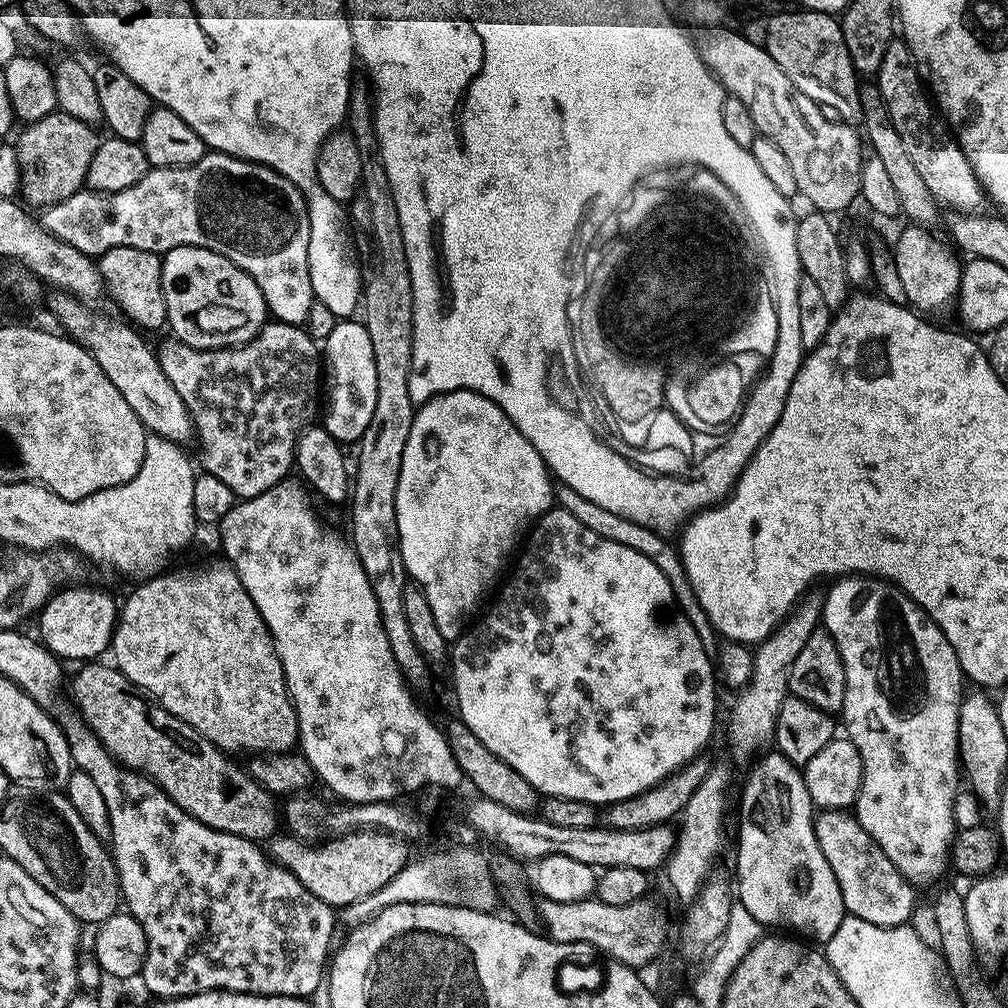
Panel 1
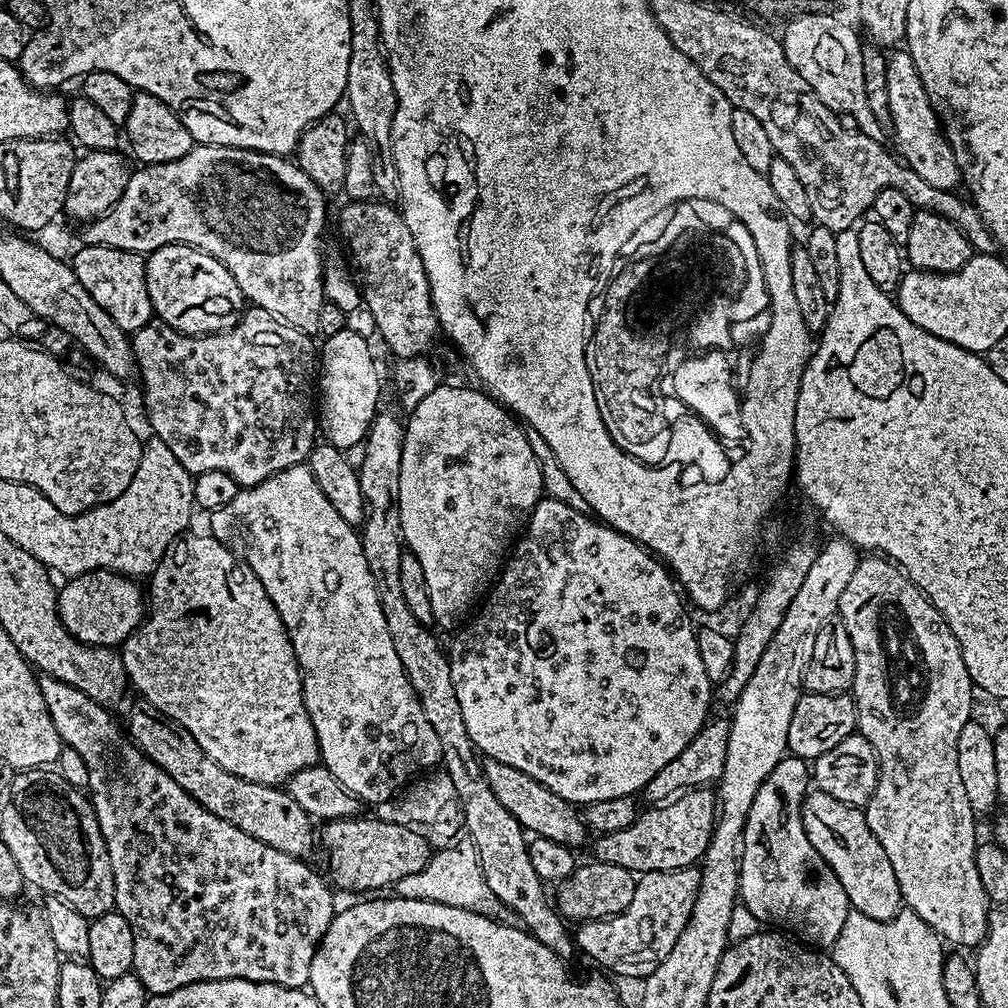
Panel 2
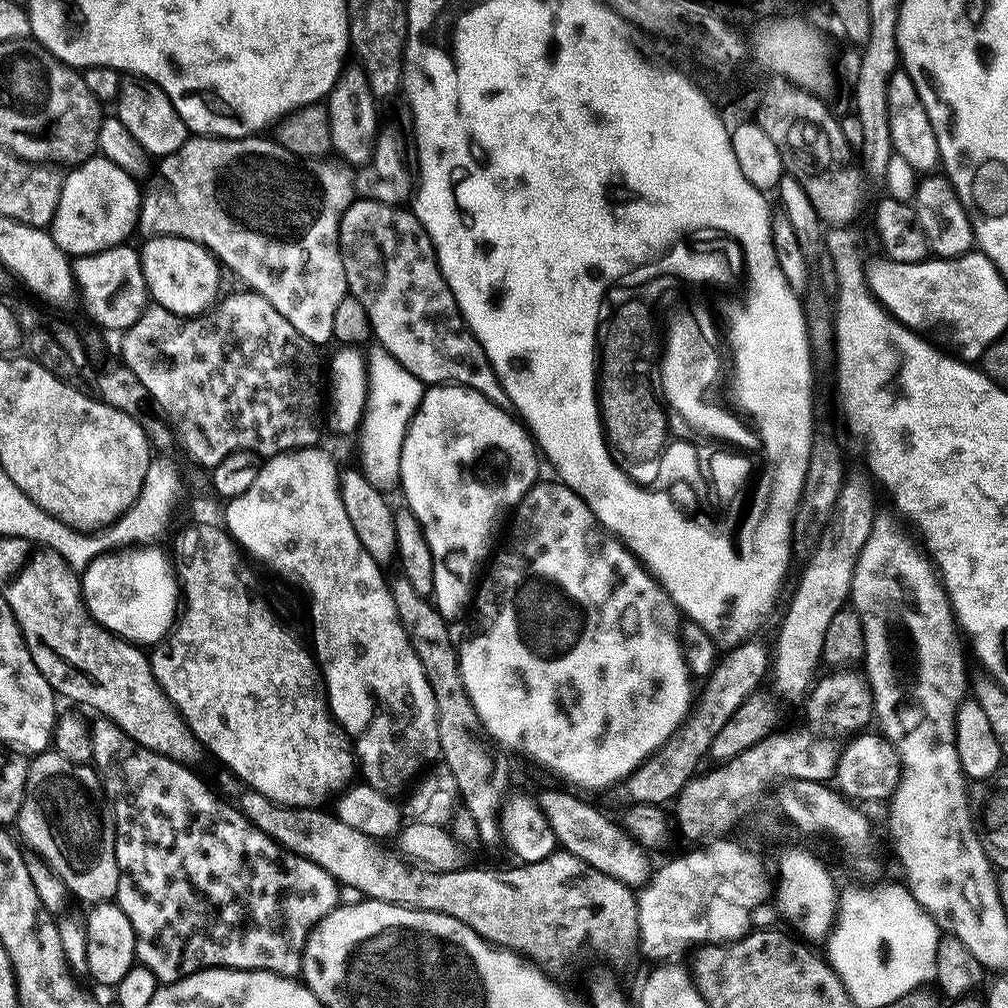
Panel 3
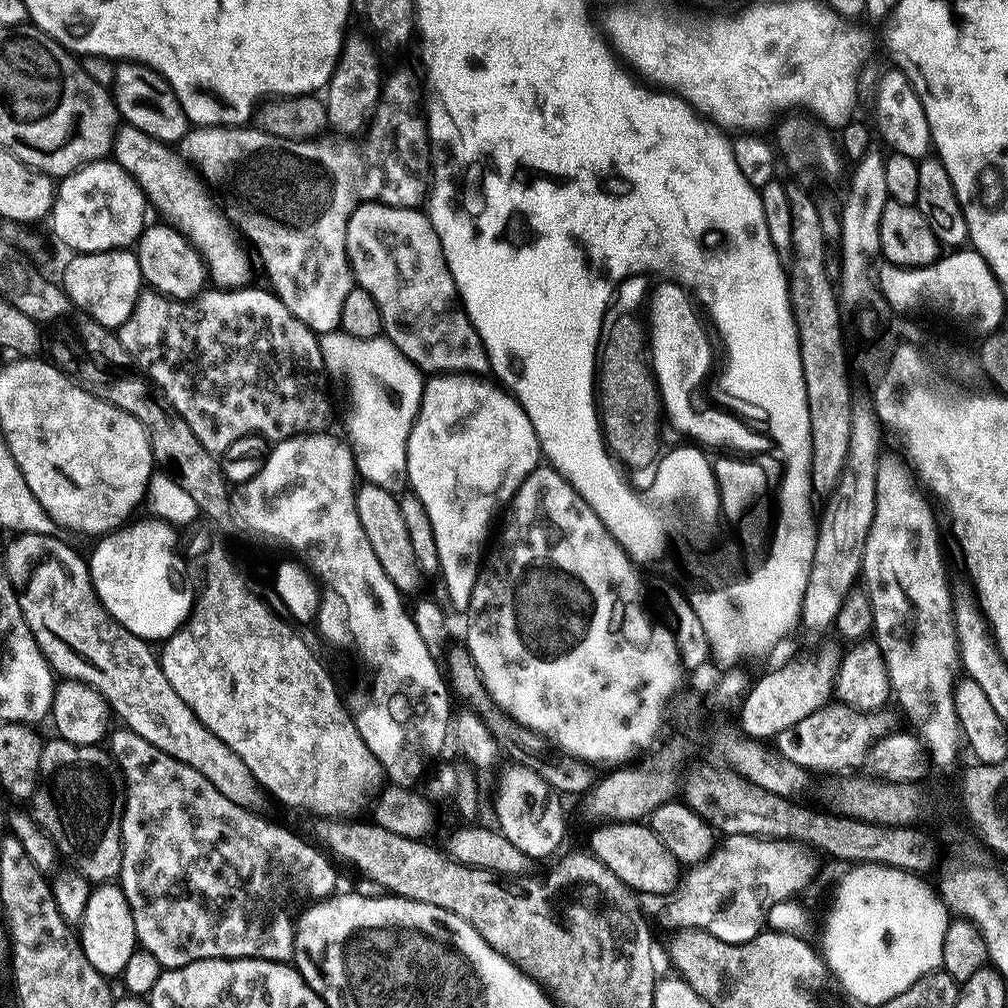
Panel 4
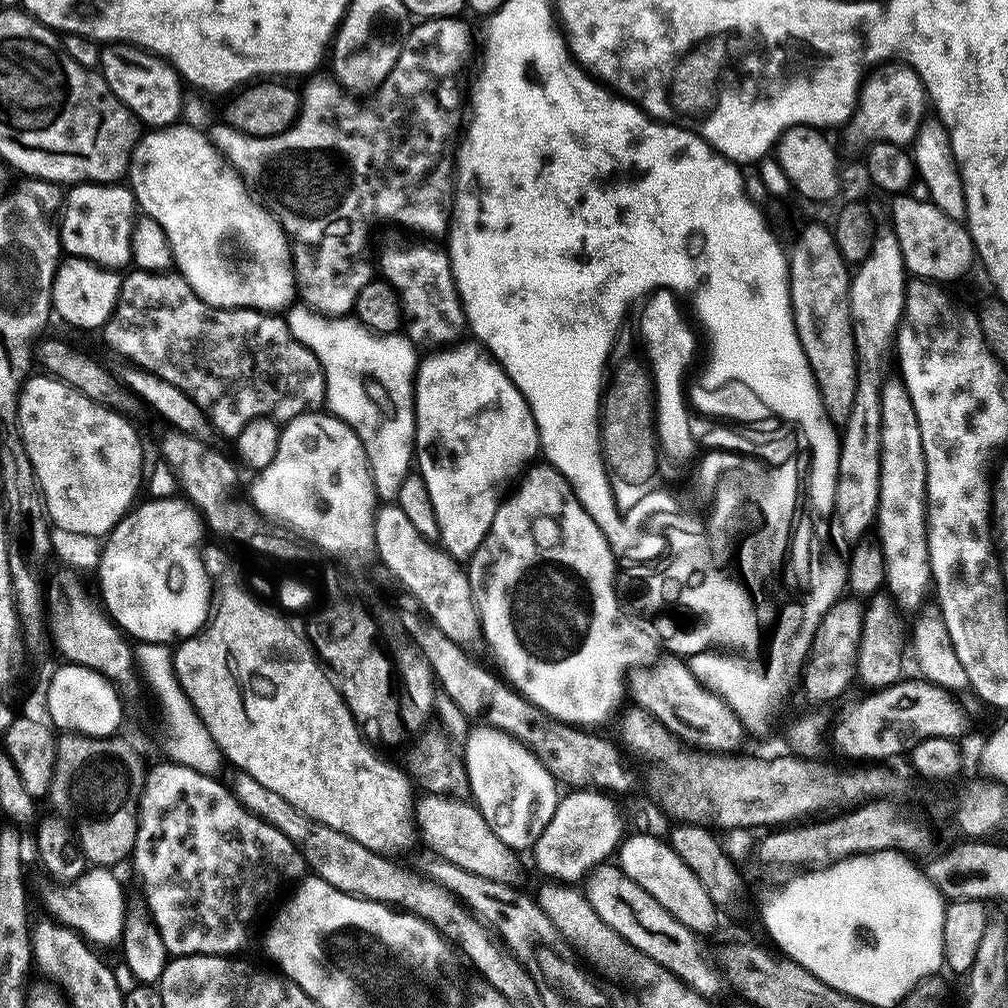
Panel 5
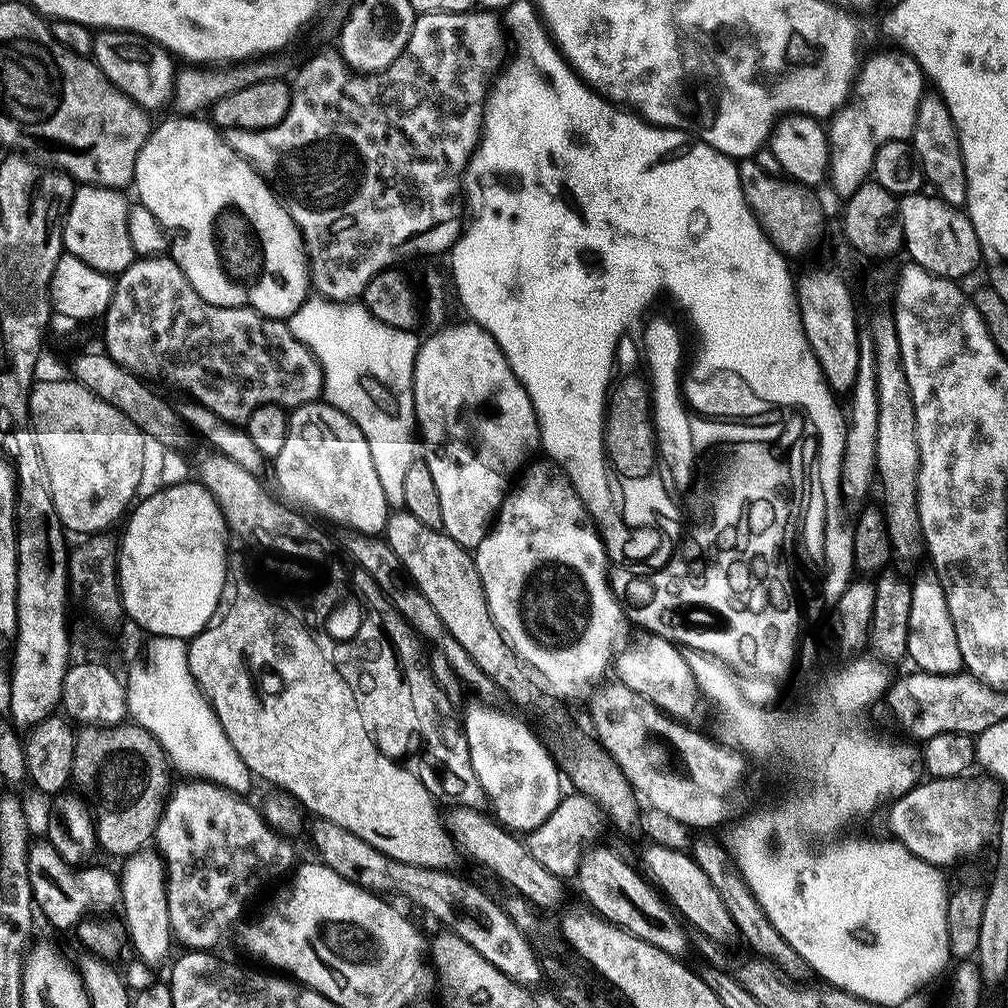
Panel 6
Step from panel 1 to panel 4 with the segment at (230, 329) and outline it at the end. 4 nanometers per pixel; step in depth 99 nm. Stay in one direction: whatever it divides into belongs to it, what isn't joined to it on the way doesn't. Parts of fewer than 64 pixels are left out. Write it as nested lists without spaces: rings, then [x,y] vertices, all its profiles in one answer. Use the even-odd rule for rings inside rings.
[[[149,223],[140,233],[134,245],[136,261],[140,267],[143,283],[149,289],[170,296],[173,300],[191,300],[201,295],[206,272],[199,253],[171,223]]]

